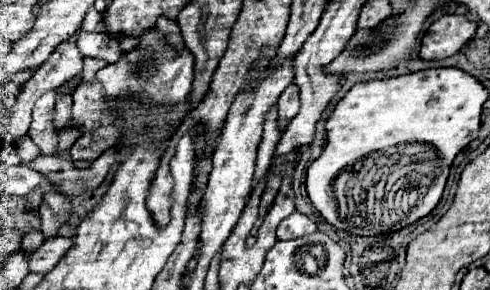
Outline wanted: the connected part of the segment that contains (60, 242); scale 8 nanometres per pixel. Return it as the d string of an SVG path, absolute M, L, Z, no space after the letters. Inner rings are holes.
M50 238L46 240L36 252L26 254L28 256L28 266L30 272L38 272L38 274L48 274L64 256L66 252L72 248L72 240L70 238Z

